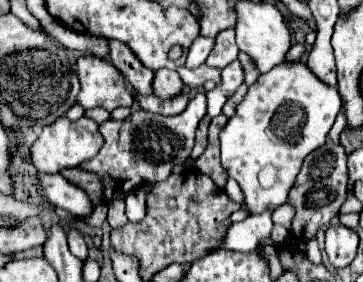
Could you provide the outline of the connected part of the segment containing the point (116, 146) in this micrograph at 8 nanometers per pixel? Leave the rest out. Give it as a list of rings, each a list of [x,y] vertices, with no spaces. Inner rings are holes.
[[[193,96],[187,104],[187,108],[177,114],[177,116],[161,116],[161,114],[151,114],[145,110],[135,110],[131,112],[129,118],[117,122],[117,120],[105,120],[99,124],[99,132],[105,138],[103,148],[99,154],[87,162],[83,162],[79,168],[99,176],[101,186],[103,180],[113,180],[115,188],[121,188],[123,192],[105,192],[103,190],[103,202],[111,204],[111,200],[125,200],[127,192],[141,184],[149,182],[159,182],[167,180],[171,170],[175,166],[181,166],[195,144],[195,130],[199,120],[205,116],[205,96]]]

